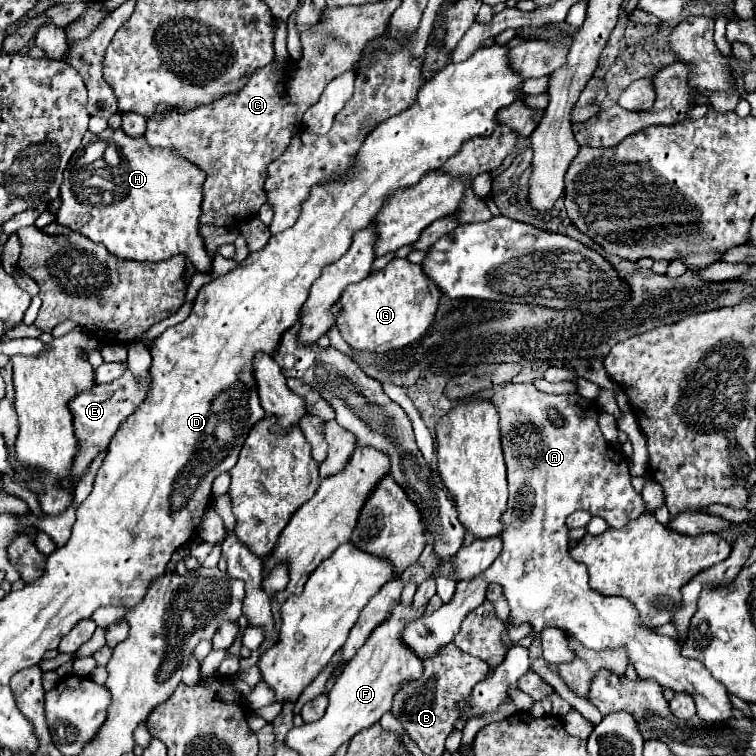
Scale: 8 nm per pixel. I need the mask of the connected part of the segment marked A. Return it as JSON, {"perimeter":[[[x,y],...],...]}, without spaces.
{"perimeter":[[[506,383],[504,387],[496,389],[496,393],[490,399],[494,407],[498,407],[500,415],[500,431],[502,431],[502,451],[508,467],[508,487],[510,487],[510,499],[508,499],[508,511],[504,513],[504,549],[498,555],[498,559],[480,575],[472,577],[470,581],[460,581],[456,585],[454,599],[446,605],[442,605],[432,615],[424,615],[404,629],[402,639],[416,651],[420,659],[434,655],[440,647],[448,645],[456,631],[460,629],[460,623],[464,617],[484,603],[486,587],[490,583],[498,583],[504,589],[504,597],[510,605],[510,617],[512,625],[518,627],[522,623],[530,623],[538,633],[544,627],[558,627],[566,631],[568,635],[574,635],[584,647],[594,651],[604,649],[618,649],[626,647],[628,659],[634,663],[638,677],[642,679],[656,679],[662,687],[668,687],[676,693],[688,693],[694,697],[698,717],[708,725],[720,725],[732,719],[732,703],[728,697],[728,691],[722,683],[718,683],[700,661],[686,659],[680,653],[680,645],[672,637],[664,637],[654,633],[648,627],[640,625],[638,611],[628,603],[624,597],[606,597],[598,591],[592,591],[588,585],[588,573],[582,563],[576,563],[568,555],[568,529],[566,529],[566,517],[572,511],[584,509],[590,515],[602,517],[610,527],[624,527],[628,521],[636,519],[644,513],[644,501],[640,493],[634,491],[630,485],[630,471],[628,471],[628,459],[612,449],[598,427],[598,405],[594,401],[584,399],[582,395],[548,395],[534,387],[534,383]]]}

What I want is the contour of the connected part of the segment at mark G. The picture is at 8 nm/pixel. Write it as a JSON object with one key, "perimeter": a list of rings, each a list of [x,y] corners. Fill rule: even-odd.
{"perimeter":[[[392,259],[386,269],[350,285],[332,311],[336,311],[336,327],[350,347],[386,353],[390,349],[406,347],[424,335],[436,317],[438,299],[440,289],[422,275],[420,265],[412,265],[406,259]]]}

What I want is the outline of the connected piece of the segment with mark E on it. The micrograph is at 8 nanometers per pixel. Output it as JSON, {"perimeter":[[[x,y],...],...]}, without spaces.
{"perimeter":[[[126,369],[124,375],[118,377],[116,381],[106,383],[106,385],[94,385],[92,389],[82,391],[80,395],[76,395],[68,403],[68,407],[72,411],[72,417],[74,417],[74,433],[76,433],[76,439],[78,439],[78,453],[72,461],[72,479],[76,483],[88,473],[88,467],[94,461],[94,457],[100,451],[108,449],[108,443],[112,441],[112,437],[120,429],[120,425],[138,409],[140,403],[144,403],[144,399],[148,397],[150,385],[152,385],[150,373],[146,373],[144,377],[134,377]]]}

